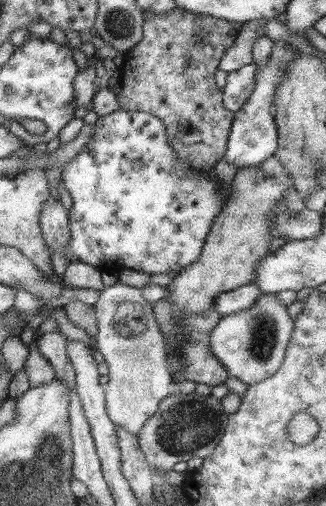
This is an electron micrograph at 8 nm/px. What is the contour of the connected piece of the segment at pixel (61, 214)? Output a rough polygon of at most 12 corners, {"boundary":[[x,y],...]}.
{"boundary":[[54,199],[38,217],[44,243],[66,257],[67,211]]}

